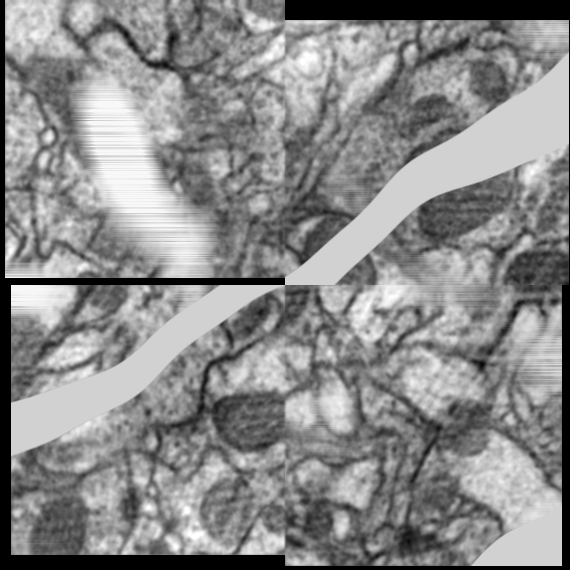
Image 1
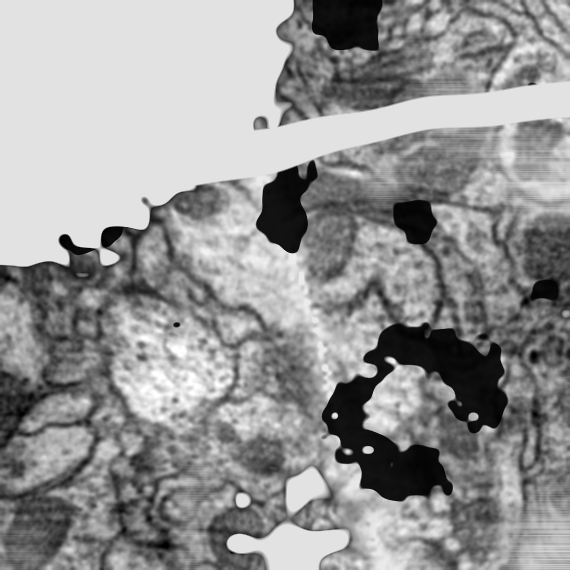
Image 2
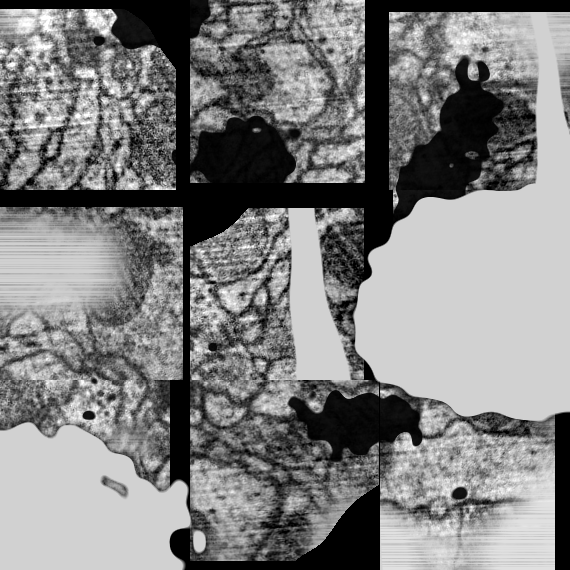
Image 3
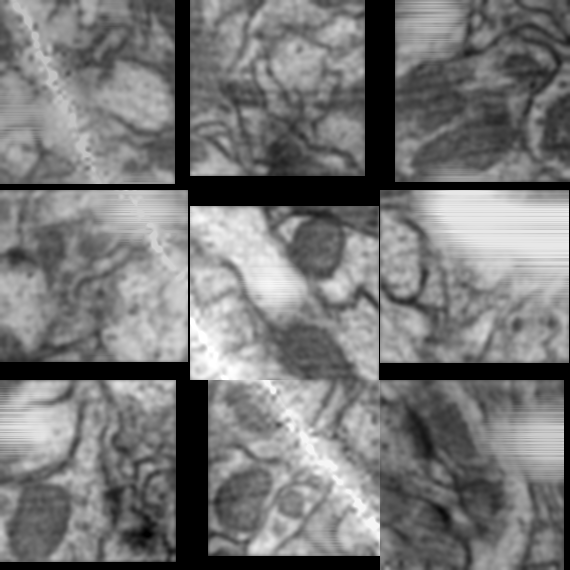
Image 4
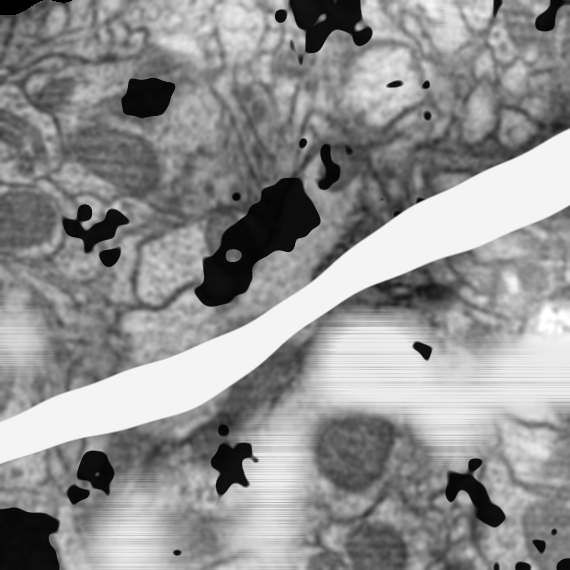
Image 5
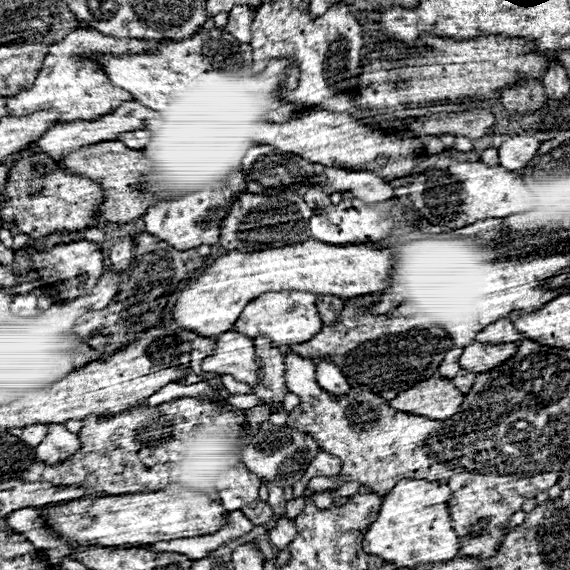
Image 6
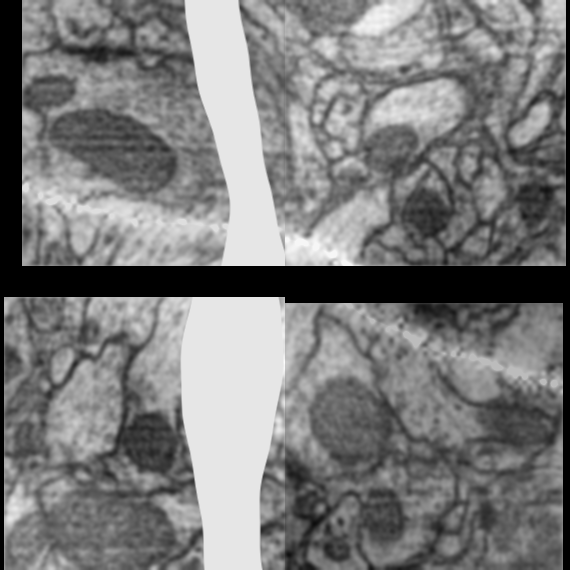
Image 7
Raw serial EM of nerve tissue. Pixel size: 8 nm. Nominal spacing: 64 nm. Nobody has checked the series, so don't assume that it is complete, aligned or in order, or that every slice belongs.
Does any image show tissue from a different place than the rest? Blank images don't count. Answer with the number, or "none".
6

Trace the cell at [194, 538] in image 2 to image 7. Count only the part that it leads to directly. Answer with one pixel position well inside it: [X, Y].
[389, 528]

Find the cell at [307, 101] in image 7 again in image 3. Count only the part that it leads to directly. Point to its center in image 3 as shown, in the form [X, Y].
[93, 179]

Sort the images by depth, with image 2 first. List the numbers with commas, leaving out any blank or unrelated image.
2, 4, 5, 1, 3, 7

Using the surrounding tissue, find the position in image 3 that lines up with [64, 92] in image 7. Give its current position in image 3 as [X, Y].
[154, 211]

